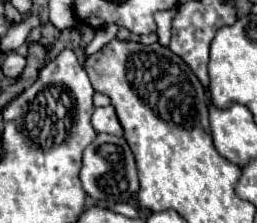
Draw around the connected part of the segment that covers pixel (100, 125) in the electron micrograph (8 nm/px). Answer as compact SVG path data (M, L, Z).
M113 106L95 108L91 122L93 122L93 128L97 132L107 132L107 134L113 134L113 136L123 136L123 128L119 124L119 118L117 118Z

